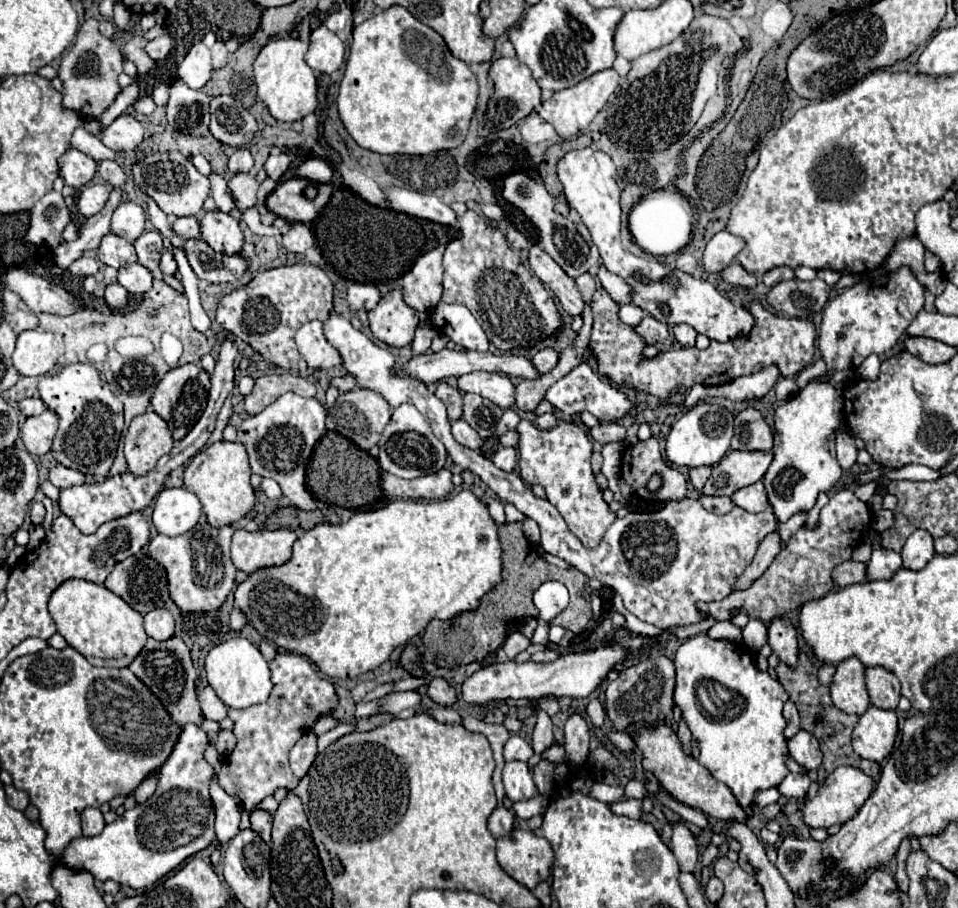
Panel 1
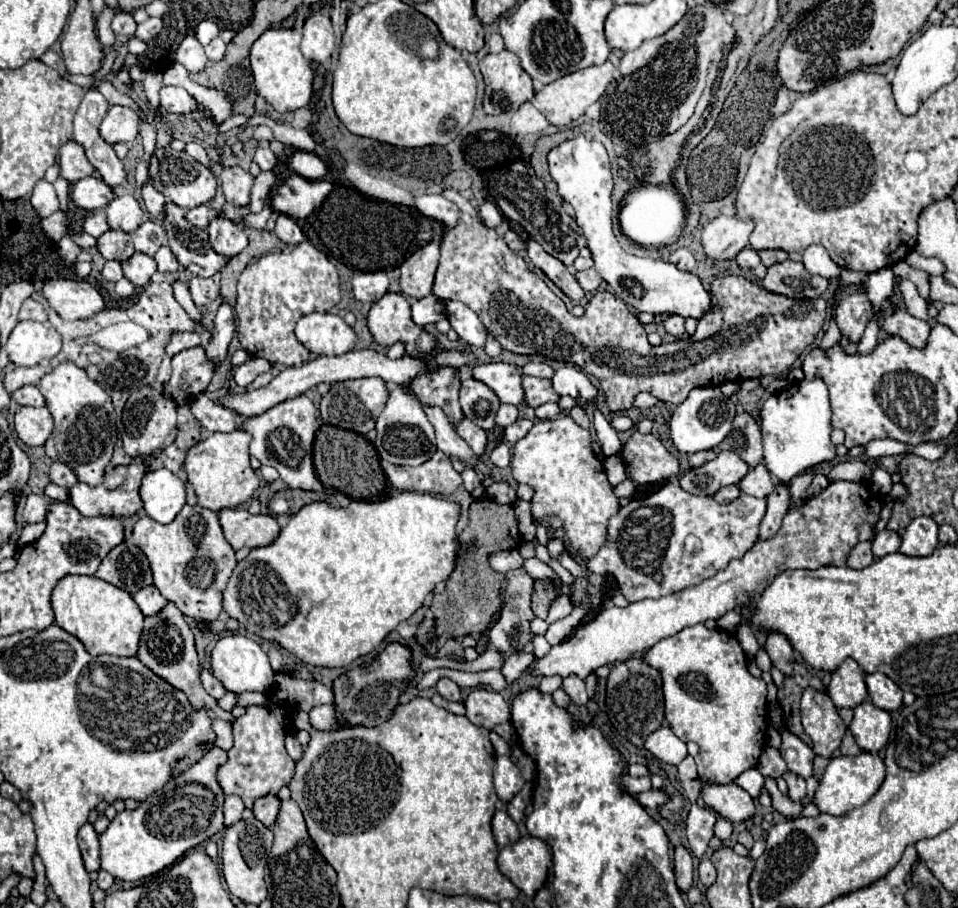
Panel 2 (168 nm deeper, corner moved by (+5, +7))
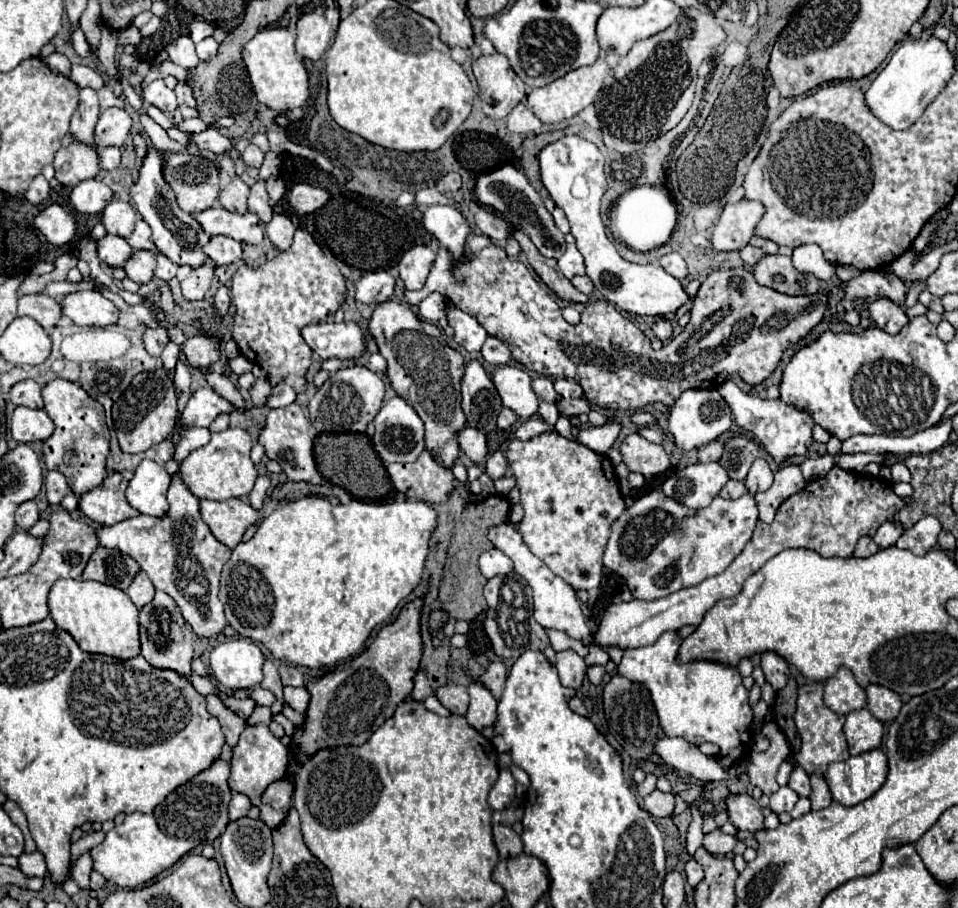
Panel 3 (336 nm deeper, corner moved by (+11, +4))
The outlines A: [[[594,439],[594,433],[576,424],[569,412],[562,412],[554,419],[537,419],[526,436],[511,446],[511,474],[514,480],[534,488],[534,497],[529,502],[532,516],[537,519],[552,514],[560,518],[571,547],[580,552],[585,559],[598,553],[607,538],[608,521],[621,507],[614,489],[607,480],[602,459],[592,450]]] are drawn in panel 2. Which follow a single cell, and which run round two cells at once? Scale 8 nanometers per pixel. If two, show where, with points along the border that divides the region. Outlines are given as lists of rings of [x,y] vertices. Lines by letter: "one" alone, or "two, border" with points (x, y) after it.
A: one

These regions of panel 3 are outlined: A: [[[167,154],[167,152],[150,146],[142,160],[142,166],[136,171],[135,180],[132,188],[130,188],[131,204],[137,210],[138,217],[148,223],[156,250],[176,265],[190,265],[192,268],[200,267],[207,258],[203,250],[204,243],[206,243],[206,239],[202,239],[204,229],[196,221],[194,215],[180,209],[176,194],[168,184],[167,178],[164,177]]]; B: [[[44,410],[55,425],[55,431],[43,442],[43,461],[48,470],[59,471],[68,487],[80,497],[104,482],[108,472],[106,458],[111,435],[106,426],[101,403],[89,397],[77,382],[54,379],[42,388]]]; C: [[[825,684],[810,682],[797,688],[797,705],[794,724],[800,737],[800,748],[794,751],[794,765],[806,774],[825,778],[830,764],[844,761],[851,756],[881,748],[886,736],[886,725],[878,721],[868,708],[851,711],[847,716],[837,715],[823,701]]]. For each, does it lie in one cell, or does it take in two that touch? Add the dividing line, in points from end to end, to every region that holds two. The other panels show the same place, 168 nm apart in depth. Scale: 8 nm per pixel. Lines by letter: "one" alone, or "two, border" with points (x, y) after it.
A: one
B: one
C: two, border (845, 716), (842, 731), (850, 756)

